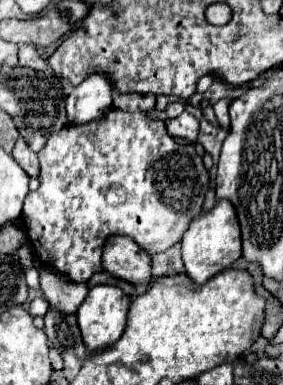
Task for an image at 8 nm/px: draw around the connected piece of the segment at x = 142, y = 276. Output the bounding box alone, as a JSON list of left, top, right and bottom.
[103,236,153,286]

